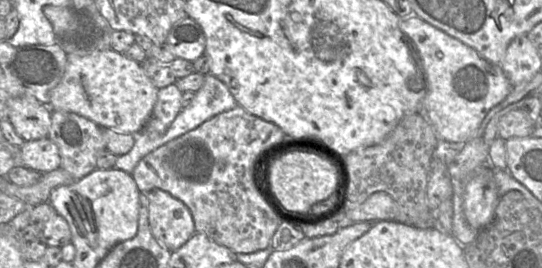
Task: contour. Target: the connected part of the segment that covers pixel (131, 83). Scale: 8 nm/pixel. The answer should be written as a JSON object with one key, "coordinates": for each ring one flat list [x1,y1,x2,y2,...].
{"coordinates":[[109,49,105,51,89,52,88,54,67,54,67,65,65,73,63,75,61,82,50,93,49,108,51,109,51,111,65,111,78,114,93,121,103,129,112,129,120,133,129,133,136,135,144,128,147,121,151,117,153,108,157,101,158,90,159,89,157,89,154,86,152,78,149,78,145,74,141,63,138,63,134,60,127,58,123,53]]}

